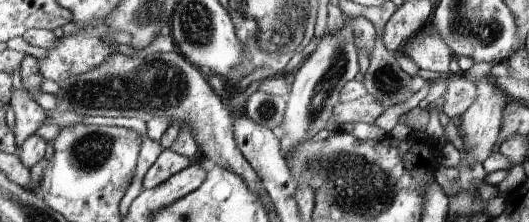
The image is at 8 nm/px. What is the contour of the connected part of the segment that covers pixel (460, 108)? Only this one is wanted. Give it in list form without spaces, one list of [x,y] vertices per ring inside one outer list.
[[[465,74],[454,75],[448,81],[446,91],[440,98],[443,101],[441,112],[443,121],[461,117],[477,99],[476,84]]]

